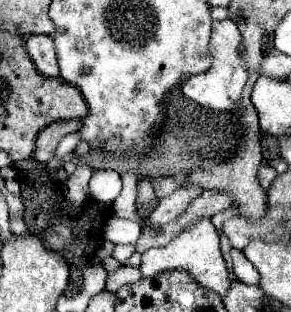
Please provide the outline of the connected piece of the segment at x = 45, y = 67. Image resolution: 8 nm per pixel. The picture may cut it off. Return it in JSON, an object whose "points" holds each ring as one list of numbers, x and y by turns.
{"points":[[28,36,26,50,28,50,28,54,30,54,30,58,36,64,40,74,50,76,50,78,60,76,52,36]]}

